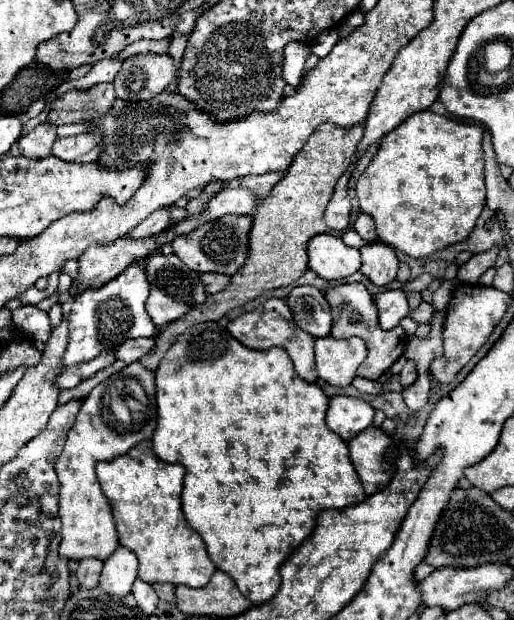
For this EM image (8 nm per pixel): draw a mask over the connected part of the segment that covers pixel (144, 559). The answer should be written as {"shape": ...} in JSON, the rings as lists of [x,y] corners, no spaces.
{"shape":[[[143,441],[131,453],[97,465],[97,477],[103,493],[113,505],[119,543],[131,549],[139,559],[139,579],[147,583],[171,583],[187,587],[203,587],[217,571],[209,559],[201,535],[187,527],[181,511],[181,489],[185,467],[163,463]]]}

